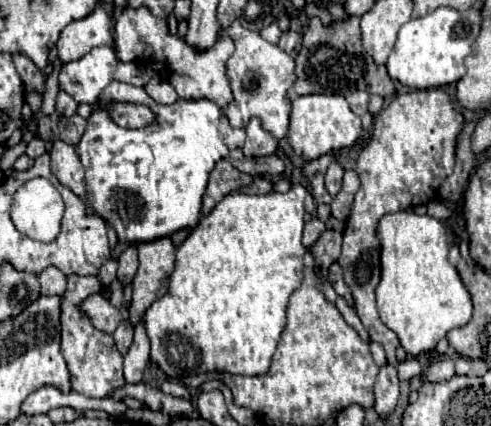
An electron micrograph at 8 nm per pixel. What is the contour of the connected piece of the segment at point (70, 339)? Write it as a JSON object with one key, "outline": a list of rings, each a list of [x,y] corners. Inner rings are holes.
{"outline":[[[69,276],[67,278],[67,290],[63,294],[63,306],[61,306],[61,352],[69,368],[71,376],[71,388],[83,396],[89,398],[107,398],[115,388],[121,388],[125,384],[123,378],[123,356],[115,348],[115,342],[109,334],[97,330],[91,320],[77,308],[77,304],[91,296],[101,292],[101,282],[97,276]]]}

